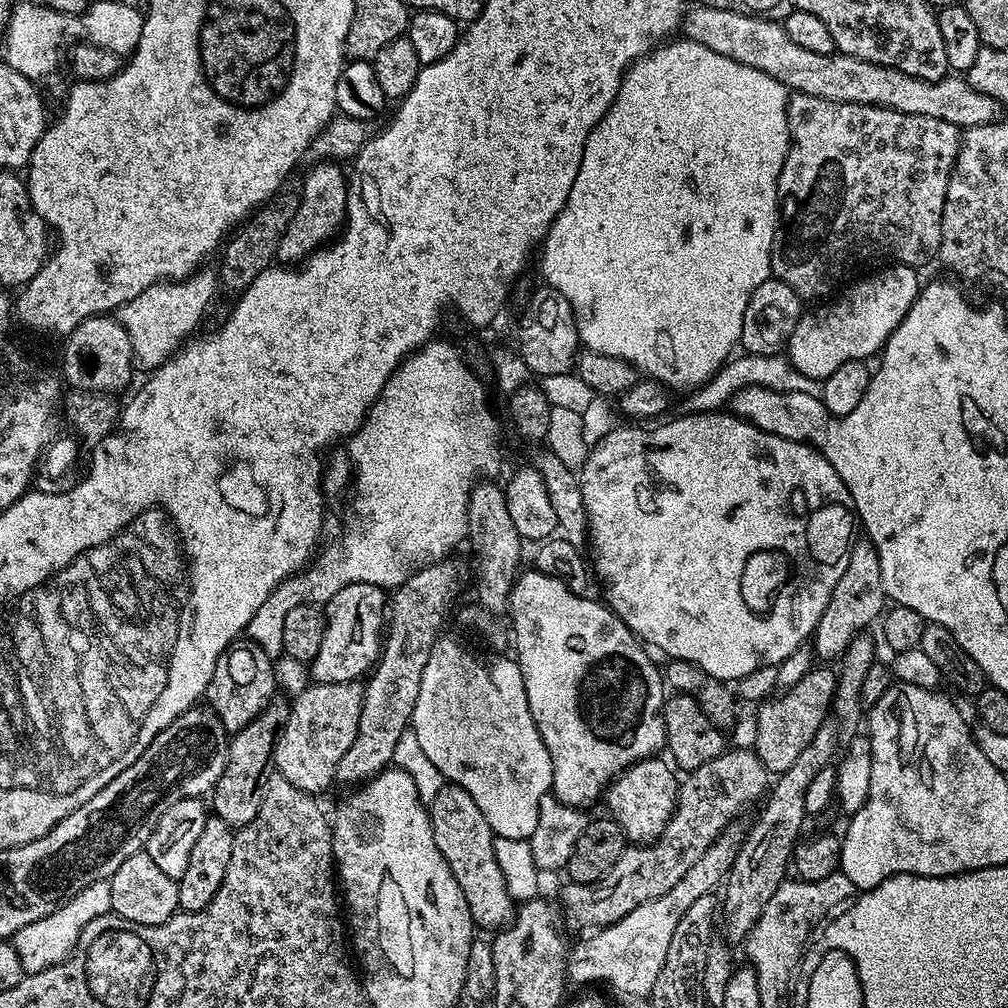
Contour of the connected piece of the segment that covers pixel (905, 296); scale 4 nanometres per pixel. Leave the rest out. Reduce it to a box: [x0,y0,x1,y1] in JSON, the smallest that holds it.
[786,262,922,382]

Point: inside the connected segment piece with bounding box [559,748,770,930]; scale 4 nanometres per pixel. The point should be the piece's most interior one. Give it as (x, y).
(708, 799)

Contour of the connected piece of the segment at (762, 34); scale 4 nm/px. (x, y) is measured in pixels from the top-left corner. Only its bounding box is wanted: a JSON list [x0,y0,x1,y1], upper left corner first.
[682,8,1002,129]

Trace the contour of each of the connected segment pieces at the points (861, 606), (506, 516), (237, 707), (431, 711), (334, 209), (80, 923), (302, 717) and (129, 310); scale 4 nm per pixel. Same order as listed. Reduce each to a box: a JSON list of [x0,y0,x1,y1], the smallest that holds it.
[[810,539,886,661],[468,480,523,614],[206,638,277,734],[410,634,552,840],[276,162,348,262],[14,880,111,973],[272,680,364,794],[118,266,217,370]]

